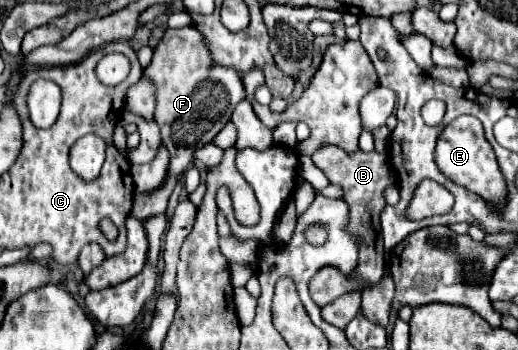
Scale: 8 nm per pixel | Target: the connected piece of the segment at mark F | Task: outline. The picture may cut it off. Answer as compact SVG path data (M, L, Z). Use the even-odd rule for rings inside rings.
M185 26L179 30L169 28L155 46L153 60L145 70L145 76L155 84L155 122L159 124L163 144L171 154L171 164L169 180L161 190L135 196L131 214L141 222L165 212L167 200L177 182L177 174L191 164L197 148L213 142L221 128L231 120L233 106L245 98L241 74L213 60L209 48L205 46L205 38L201 38L201 32L195 26Z

